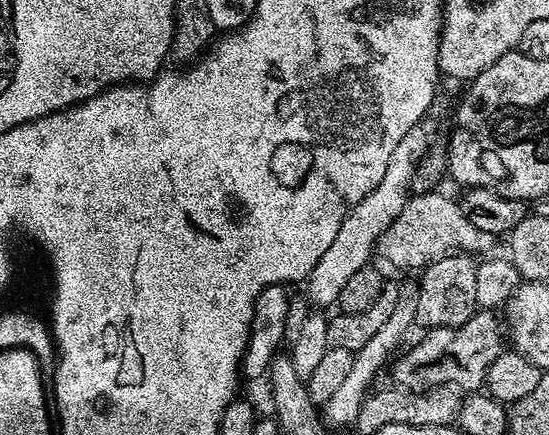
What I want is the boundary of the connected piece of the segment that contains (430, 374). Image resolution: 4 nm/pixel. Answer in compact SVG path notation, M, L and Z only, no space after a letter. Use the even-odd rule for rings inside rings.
M480 309L472 318L465 320L465 324L455 328L427 330L416 346L409 347L407 351L404 349L390 363L389 371L395 381L392 383L400 390L416 392L433 390L436 386L452 386L460 392L478 391L486 383L489 364L493 364L505 349L505 330L495 316L490 310Z

